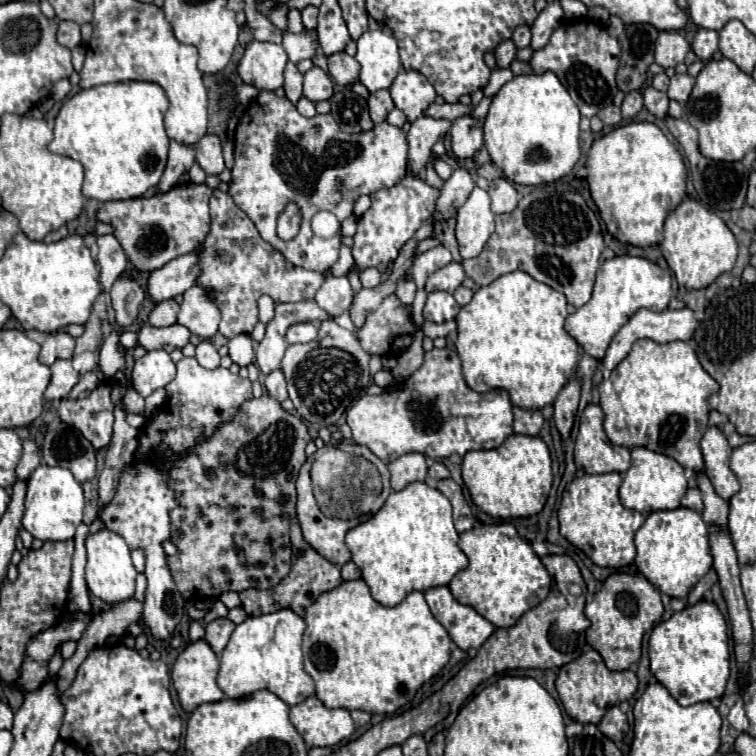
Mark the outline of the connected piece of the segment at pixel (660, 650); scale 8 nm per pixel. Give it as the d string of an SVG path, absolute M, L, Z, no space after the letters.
M698 601L692 607L674 613L668 621L654 627L648 643L650 671L670 691L680 705L694 705L722 697L730 677L730 649L726 621L718 607L708 601Z

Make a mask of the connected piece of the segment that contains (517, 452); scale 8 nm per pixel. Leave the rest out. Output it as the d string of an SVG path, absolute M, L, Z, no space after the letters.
M510 435L498 449L470 451L462 461L462 479L476 507L496 519L538 515L552 487L552 459L540 437Z

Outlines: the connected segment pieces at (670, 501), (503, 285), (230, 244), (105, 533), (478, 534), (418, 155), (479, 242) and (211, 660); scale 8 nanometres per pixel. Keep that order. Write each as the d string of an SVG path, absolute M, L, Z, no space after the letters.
M644 447L632 449L632 465L622 475L622 485L620 485L620 501L626 509L634 509L644 517L654 511L676 509L680 507L680 499L684 497L686 489L688 489L688 481L686 481L684 469L674 459L662 453L648 451Z
M512 271L498 277L494 283L480 287L472 301L460 309L456 351L462 361L462 373L470 389L484 393L490 389L506 389L510 401L522 409L540 411L552 405L560 389L574 379L580 351L578 343L564 331L564 319L568 317L568 303L564 293L550 289L544 283L534 281L524 271Z
M214 189L210 199L210 231L206 239L200 243L198 265L200 275L196 277L196 285L200 285L212 301L216 301L222 321L220 333L228 339L236 335L250 335L254 325L258 323L258 299L268 295L274 303L296 303L304 299L312 299L320 285L326 281L324 273L308 271L292 265L280 251L268 245L250 217L232 201L232 197L220 189Z
M100 529L86 537L86 549L88 549L88 563L86 563L86 583L88 589L100 597L104 603L122 603L130 597L134 597L134 579L136 569L130 559L130 547L120 537L120 533L112 533L108 529Z
M512 523L480 525L460 535L460 549L468 557L470 565L456 573L448 589L462 605L474 607L494 627L512 627L528 609L536 607L550 591L552 579L530 543L520 539Z
M428 115L418 117L408 129L408 145L410 145L410 171L414 175L422 175L426 161L430 157L430 149L438 139L442 139L450 131L452 121L434 119Z
M474 187L468 201L458 209L456 239L462 259L478 257L492 233L494 213L490 211L490 197L484 189Z
M202 639L190 643L178 655L172 667L172 685L186 713L192 713L202 703L216 703L224 699L224 693L216 685L218 665L218 657Z

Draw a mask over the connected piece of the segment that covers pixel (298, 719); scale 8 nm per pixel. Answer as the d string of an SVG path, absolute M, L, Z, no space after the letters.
M316 695L290 707L290 721L308 747L334 747L356 729L348 709L326 709Z

